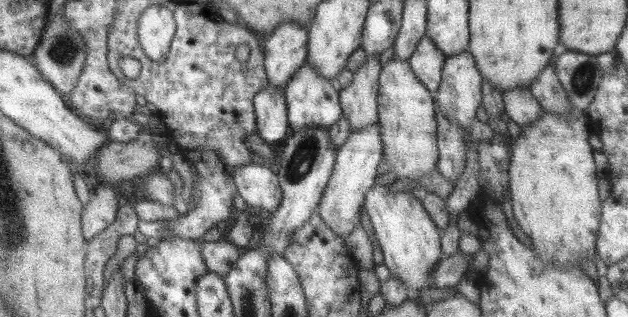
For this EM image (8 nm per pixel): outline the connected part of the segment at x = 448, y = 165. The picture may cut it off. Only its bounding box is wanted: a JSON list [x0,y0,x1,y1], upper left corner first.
[436,111,466,186]

